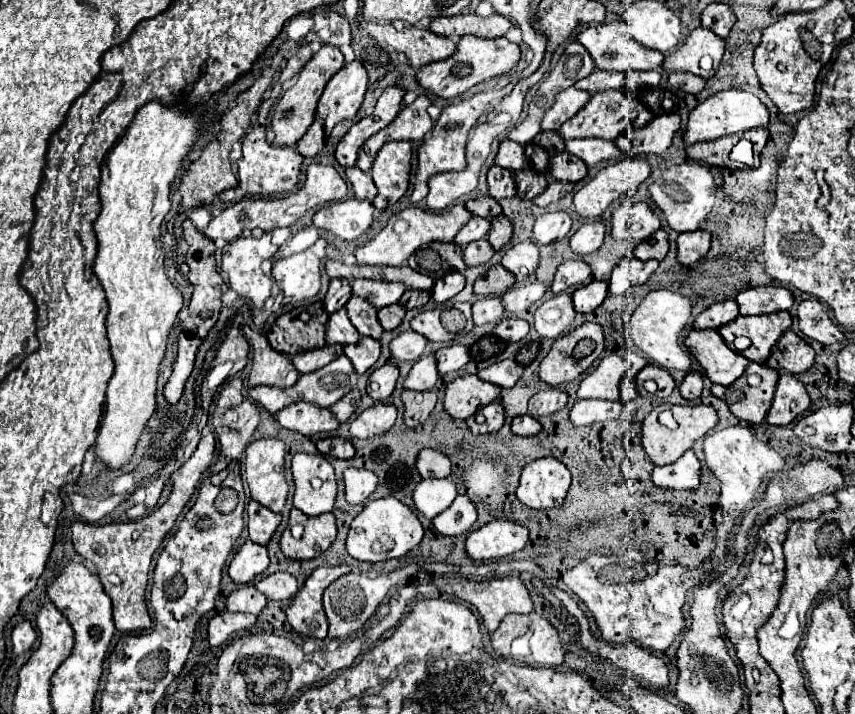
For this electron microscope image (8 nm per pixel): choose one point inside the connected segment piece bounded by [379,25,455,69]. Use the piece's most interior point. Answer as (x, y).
(421, 46)

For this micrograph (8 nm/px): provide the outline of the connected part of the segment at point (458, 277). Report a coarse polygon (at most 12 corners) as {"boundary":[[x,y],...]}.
{"boundary":[[457,271],[439,277],[431,289],[437,303],[445,303],[465,287]]}

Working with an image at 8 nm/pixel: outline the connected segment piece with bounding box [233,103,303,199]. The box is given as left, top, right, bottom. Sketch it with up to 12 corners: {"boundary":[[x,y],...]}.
{"boundary":[[269,103],[243,137],[235,199],[291,193],[303,155],[265,141]]}

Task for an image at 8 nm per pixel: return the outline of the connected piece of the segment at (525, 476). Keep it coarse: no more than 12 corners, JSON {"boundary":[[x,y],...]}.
{"boundary":[[555,457],[525,465],[517,499],[531,509],[565,501],[569,469]]}

